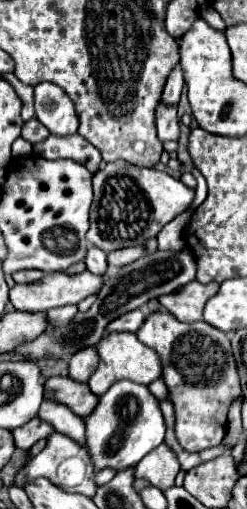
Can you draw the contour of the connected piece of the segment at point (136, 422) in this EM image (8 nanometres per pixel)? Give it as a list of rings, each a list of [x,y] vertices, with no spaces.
[[[117,381],[99,397],[97,409],[85,419],[87,447],[95,467],[115,467],[115,471],[133,467],[147,453],[159,447],[165,439],[165,419],[159,409],[159,399],[145,385],[133,381]]]

